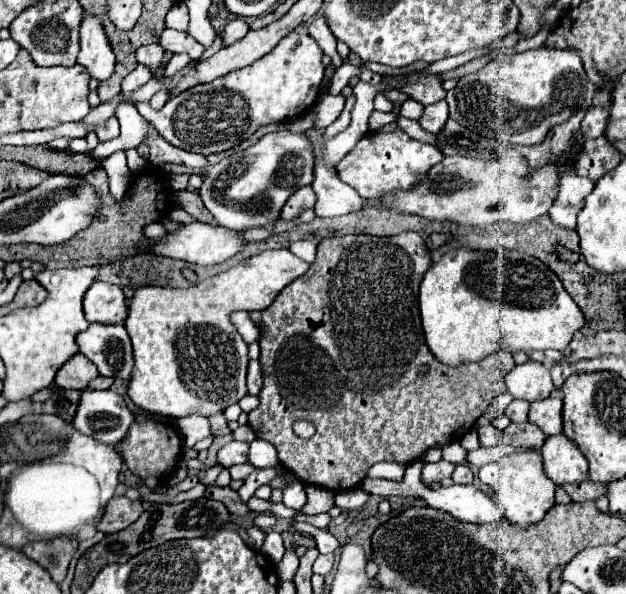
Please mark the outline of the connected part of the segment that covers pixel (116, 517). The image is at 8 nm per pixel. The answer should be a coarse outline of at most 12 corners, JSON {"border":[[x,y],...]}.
{"border":[[112,496],[96,530],[114,534],[144,512],[140,500]]}

